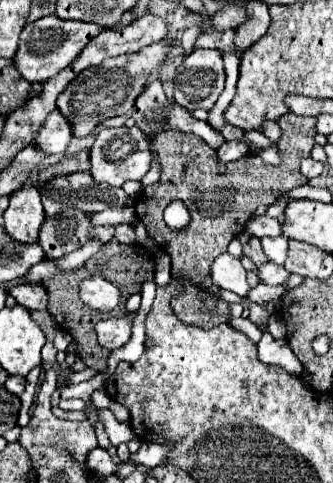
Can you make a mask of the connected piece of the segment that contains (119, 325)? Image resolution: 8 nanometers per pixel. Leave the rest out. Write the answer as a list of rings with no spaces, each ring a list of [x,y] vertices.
[[[125,313],[123,317],[111,317],[111,319],[99,321],[97,323],[99,343],[109,351],[123,347],[131,339],[131,327],[135,317],[137,313]]]

